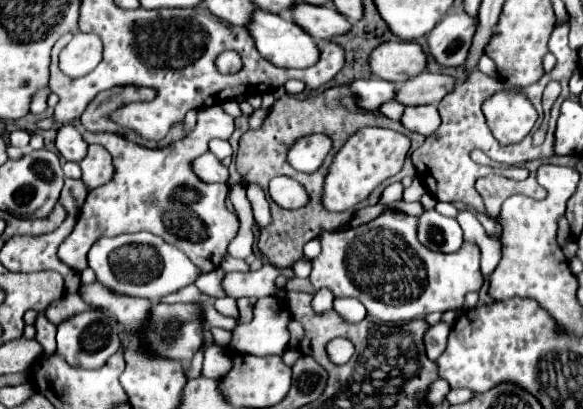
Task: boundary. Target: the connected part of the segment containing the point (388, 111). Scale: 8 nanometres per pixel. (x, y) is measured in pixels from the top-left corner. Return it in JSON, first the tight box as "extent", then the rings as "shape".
{"extent":[379,101,405,121],"shape":[[[387,101],[385,105],[379,107],[379,111],[381,111],[385,117],[393,119],[393,121],[399,121],[399,119],[401,119],[403,109],[405,109],[405,107],[401,107],[401,103],[397,103],[397,101]]]}

